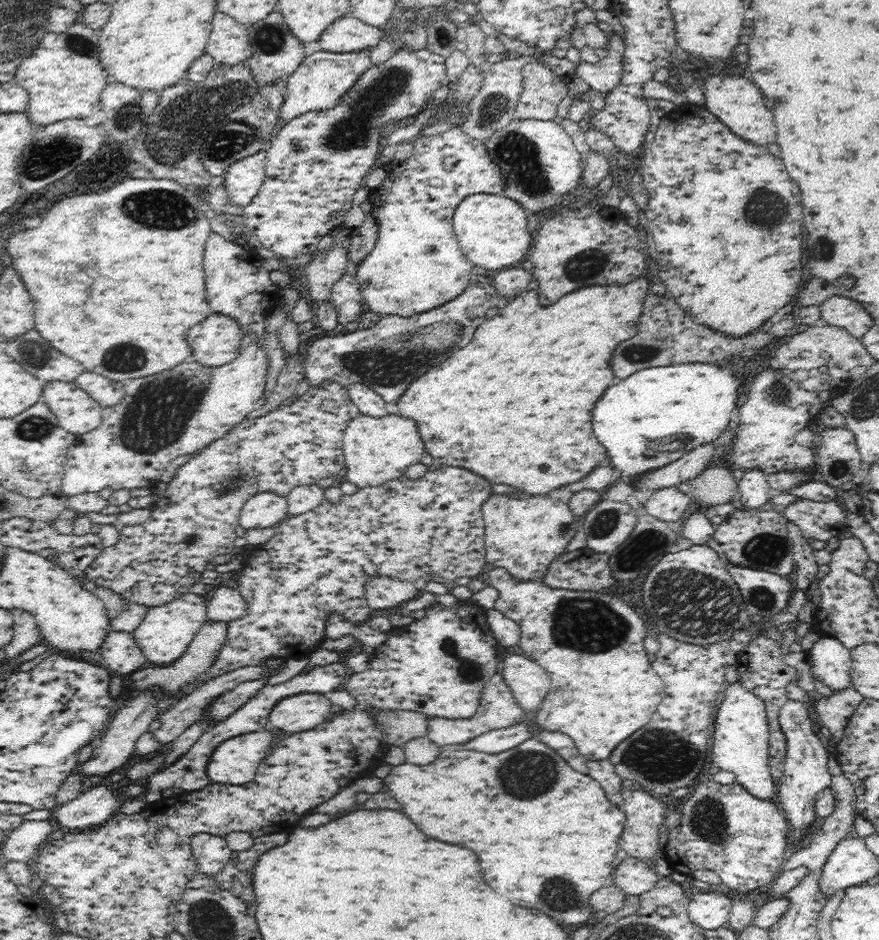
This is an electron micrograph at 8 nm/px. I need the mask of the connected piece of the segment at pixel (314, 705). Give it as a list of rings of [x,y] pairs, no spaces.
[[[304,693],[278,701],[269,716],[269,728],[299,733],[331,718],[336,708],[320,693]]]

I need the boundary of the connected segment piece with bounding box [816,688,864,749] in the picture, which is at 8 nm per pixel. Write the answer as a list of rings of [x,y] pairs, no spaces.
[[[853,688],[833,692],[828,699],[818,700],[816,712],[820,714],[824,727],[832,733],[832,738],[827,741],[829,748],[841,740],[849,718],[863,700],[863,696]]]

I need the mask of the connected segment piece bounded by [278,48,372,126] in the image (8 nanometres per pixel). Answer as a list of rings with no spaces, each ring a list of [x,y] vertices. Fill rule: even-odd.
[[[310,49],[302,64],[284,79],[286,91],[281,105],[278,126],[284,126],[289,120],[310,112],[322,112],[336,108],[342,97],[356,84],[356,81],[368,70],[372,63],[368,57],[370,51],[334,53]]]

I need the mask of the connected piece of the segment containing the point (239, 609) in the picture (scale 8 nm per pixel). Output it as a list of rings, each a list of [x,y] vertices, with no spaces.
[[[216,586],[206,595],[206,622],[230,622],[248,612],[248,603],[240,591]]]

